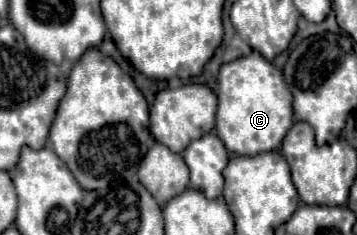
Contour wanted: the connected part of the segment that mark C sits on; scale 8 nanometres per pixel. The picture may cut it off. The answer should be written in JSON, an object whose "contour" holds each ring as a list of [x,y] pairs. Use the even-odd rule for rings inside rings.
{"contour":[[[258,52],[228,62],[218,76],[218,112],[216,134],[224,140],[230,154],[256,156],[278,150],[288,128],[292,126],[292,94],[284,84],[284,74]]]}

